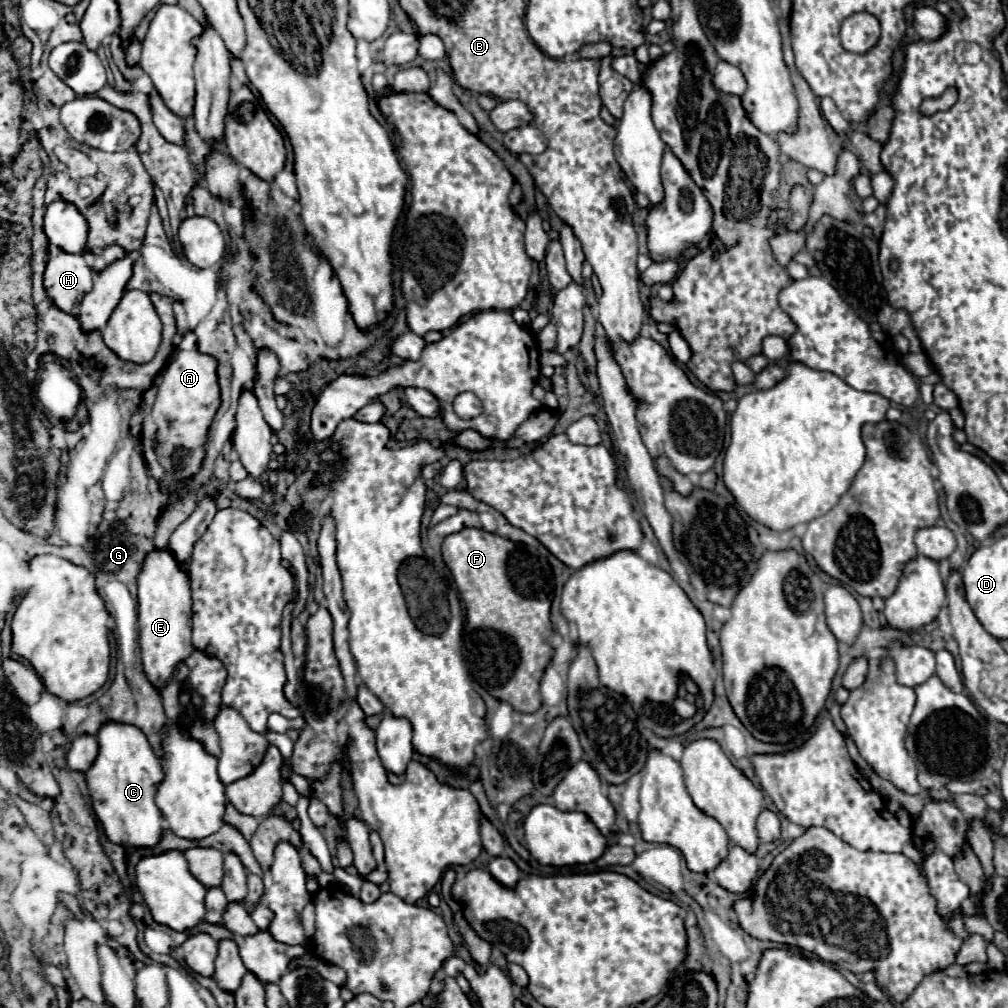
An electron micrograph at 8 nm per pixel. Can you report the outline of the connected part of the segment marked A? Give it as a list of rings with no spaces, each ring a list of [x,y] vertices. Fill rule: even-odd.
[[[181,350],[169,364],[159,384],[155,404],[153,404],[153,420],[157,424],[157,462],[163,466],[165,476],[159,480],[159,490],[173,496],[181,486],[187,486],[189,480],[201,470],[201,462],[205,456],[207,430],[213,422],[213,416],[219,408],[219,384],[217,384],[217,362],[203,352],[197,350]],[[177,448],[185,448],[193,452],[187,460],[185,468],[177,468],[173,460],[173,452]]]

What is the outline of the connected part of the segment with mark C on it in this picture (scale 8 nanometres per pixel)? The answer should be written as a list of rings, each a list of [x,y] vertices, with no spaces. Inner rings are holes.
[[[105,724],[97,734],[99,756],[85,772],[91,806],[109,842],[127,848],[153,848],[163,836],[163,816],[155,804],[157,786],[163,782],[161,760],[137,728]]]

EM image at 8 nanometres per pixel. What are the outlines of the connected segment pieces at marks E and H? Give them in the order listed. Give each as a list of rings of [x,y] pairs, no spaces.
[[[155,550],[147,556],[139,572],[139,646],[141,662],[149,682],[163,690],[177,666],[195,650],[191,644],[191,588],[189,576],[167,550]]]
[[[53,248],[43,274],[43,286],[53,304],[73,314],[81,298],[93,288],[93,270],[85,264],[83,254],[67,254]]]

